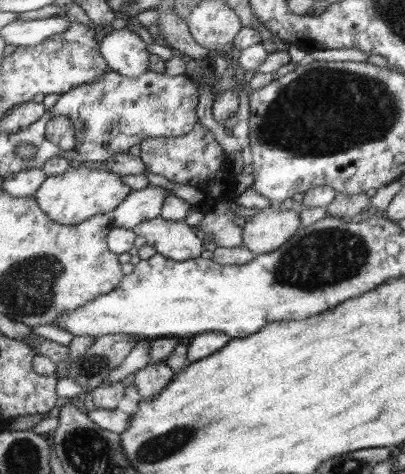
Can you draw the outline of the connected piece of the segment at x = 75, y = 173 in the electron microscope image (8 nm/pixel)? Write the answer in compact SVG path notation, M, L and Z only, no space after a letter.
M76 164L64 174L47 176L34 197L51 220L62 225L81 224L93 216L112 213L131 194L131 188L120 177L111 170L94 170L89 164Z

